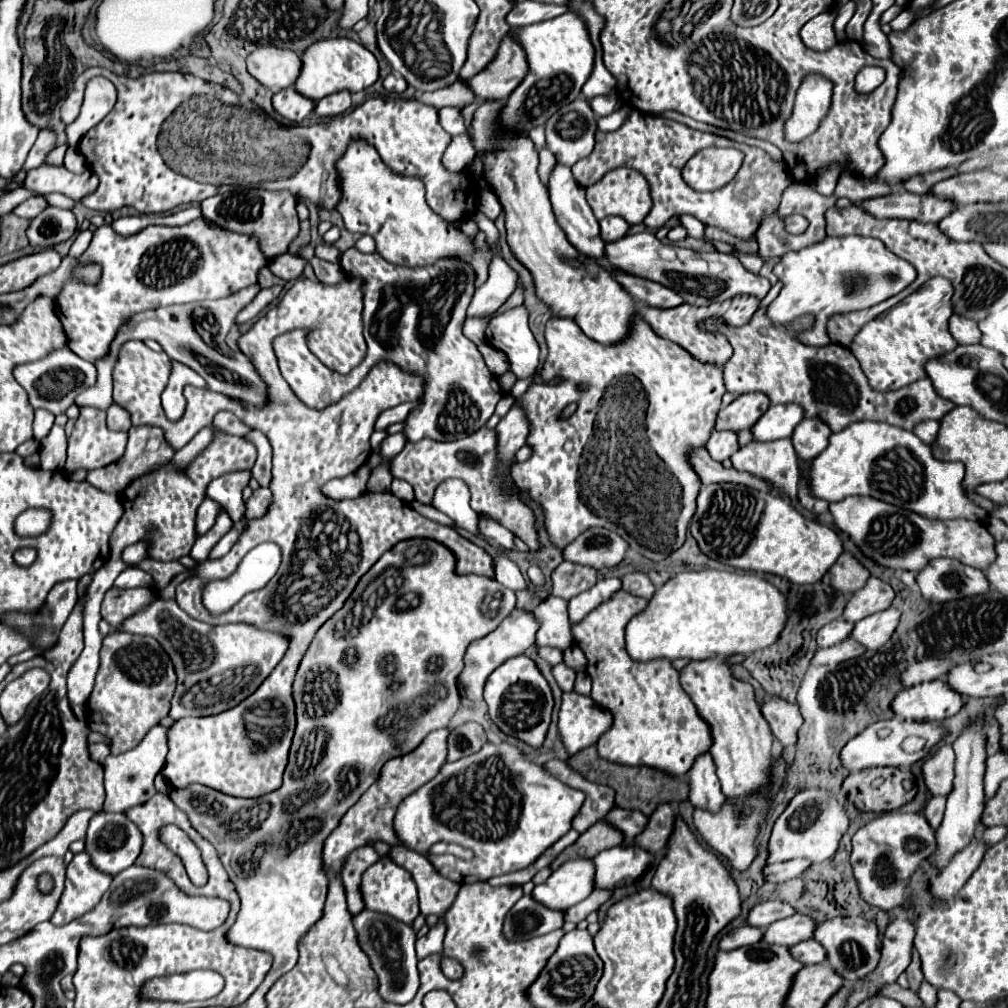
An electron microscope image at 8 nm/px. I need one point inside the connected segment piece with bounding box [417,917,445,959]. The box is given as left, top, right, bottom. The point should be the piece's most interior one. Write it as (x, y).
(432, 942)

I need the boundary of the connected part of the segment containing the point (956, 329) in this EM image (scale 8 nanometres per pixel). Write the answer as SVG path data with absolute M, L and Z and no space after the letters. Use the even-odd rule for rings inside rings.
M951 315L949 319L949 331L957 339L959 345L969 345L969 343L979 343L981 331L975 321L965 319L961 315Z

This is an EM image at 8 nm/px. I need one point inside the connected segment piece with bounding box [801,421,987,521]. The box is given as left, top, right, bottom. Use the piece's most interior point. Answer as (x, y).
(877, 460)

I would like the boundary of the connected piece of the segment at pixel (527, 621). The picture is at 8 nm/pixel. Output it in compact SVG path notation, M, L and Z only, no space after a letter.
M515 609L493 633L485 635L485 637L481 637L481 639L477 639L477 641L473 641L473 645L465 651L465 657L463 657L465 667L463 667L463 671L459 673L459 689L461 689L461 695L465 695L467 699L471 699L471 701L475 701L475 703L481 701L481 699L483 699L483 685L485 685L487 677L489 677L501 663L505 663L505 661L511 659L511 657L521 655L527 647L535 645L535 633L537 633L537 629L539 629L539 625L537 625L537 621L533 619L531 613Z

